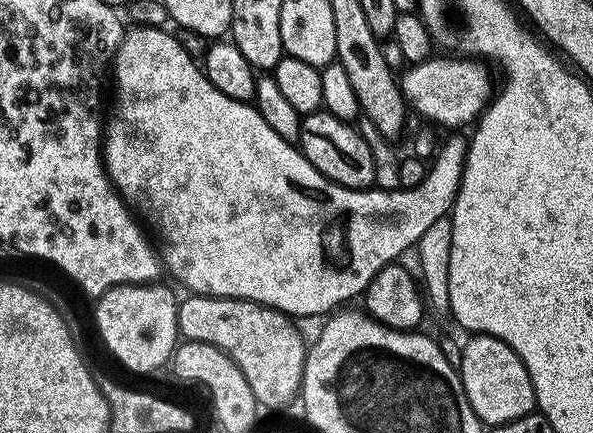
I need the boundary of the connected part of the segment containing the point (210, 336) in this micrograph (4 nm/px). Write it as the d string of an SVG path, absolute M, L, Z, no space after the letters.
M187 295L179 301L177 327L184 341L209 343L237 363L249 383L256 402L279 409L296 400L303 383L303 364L308 346L294 320L269 305L238 297Z

